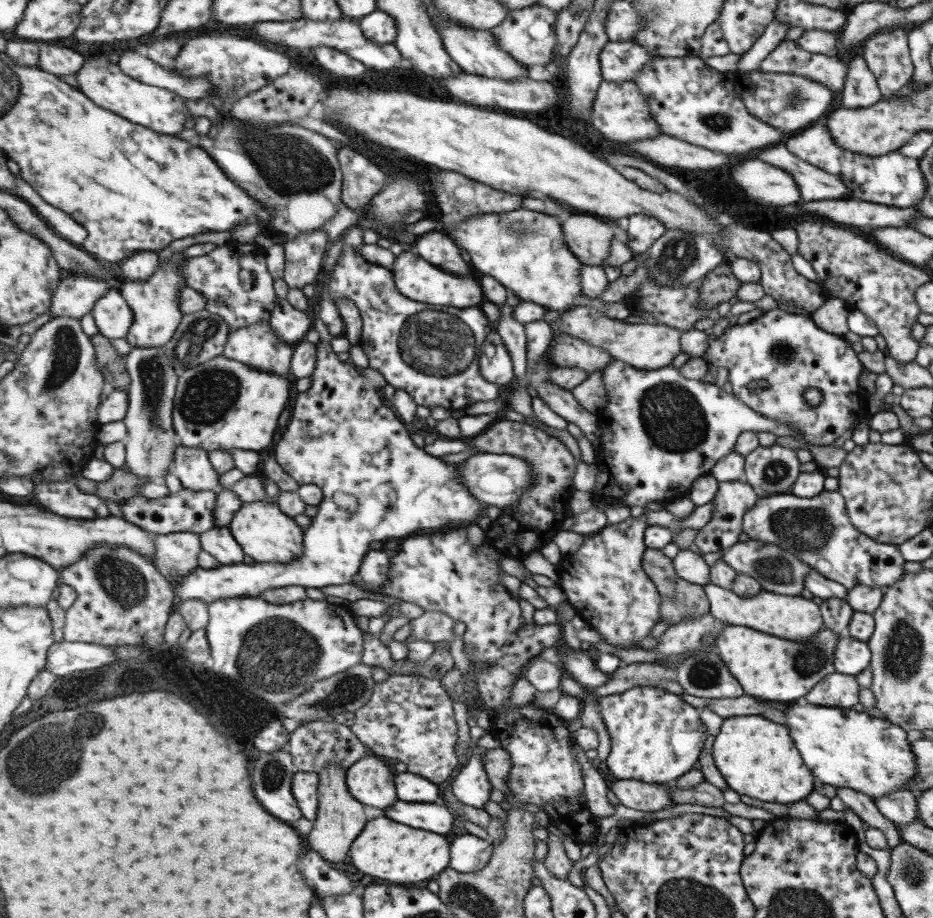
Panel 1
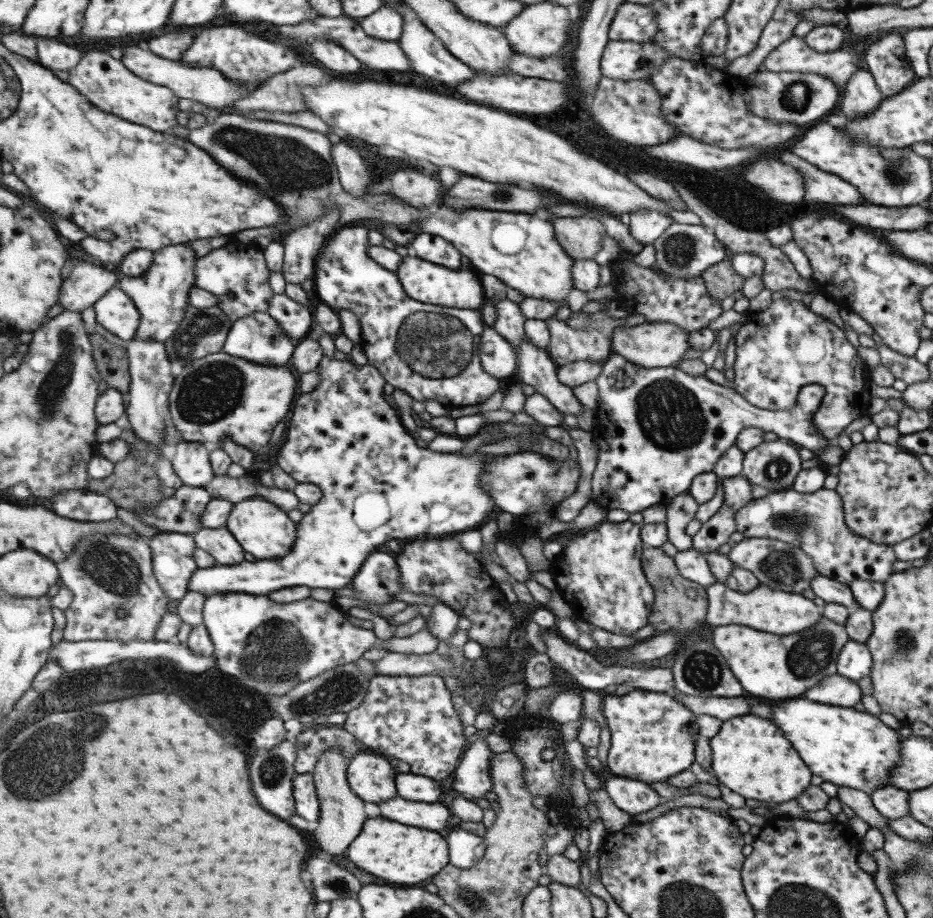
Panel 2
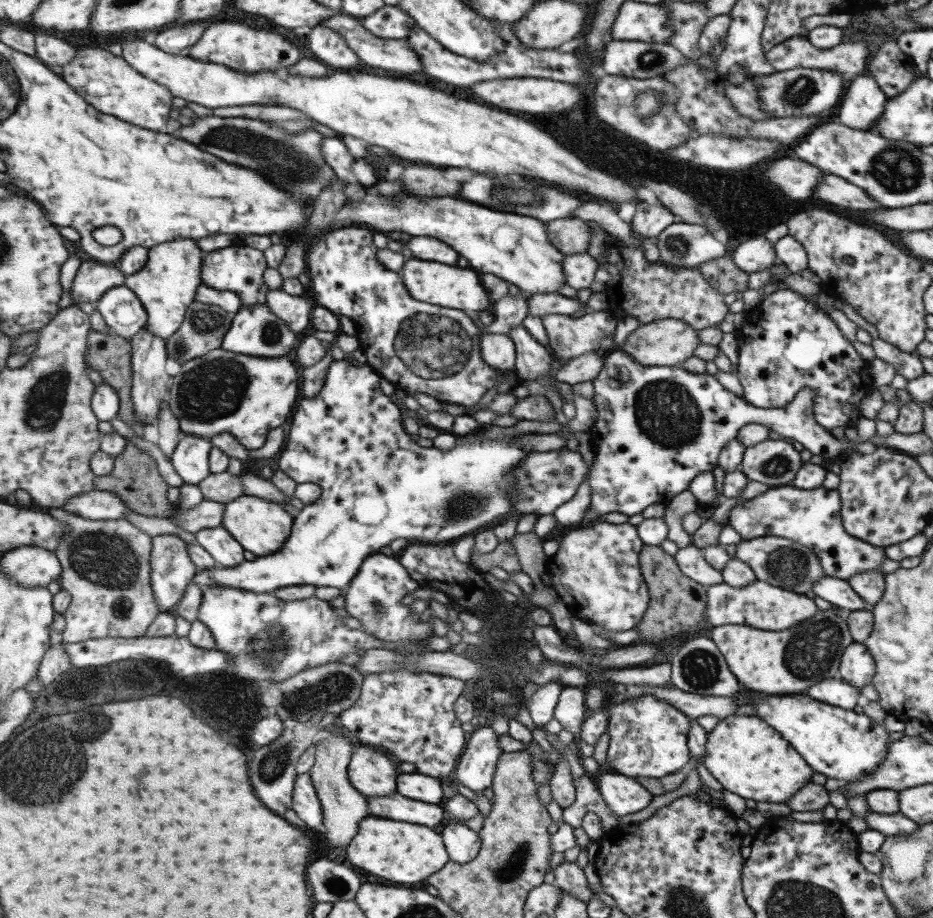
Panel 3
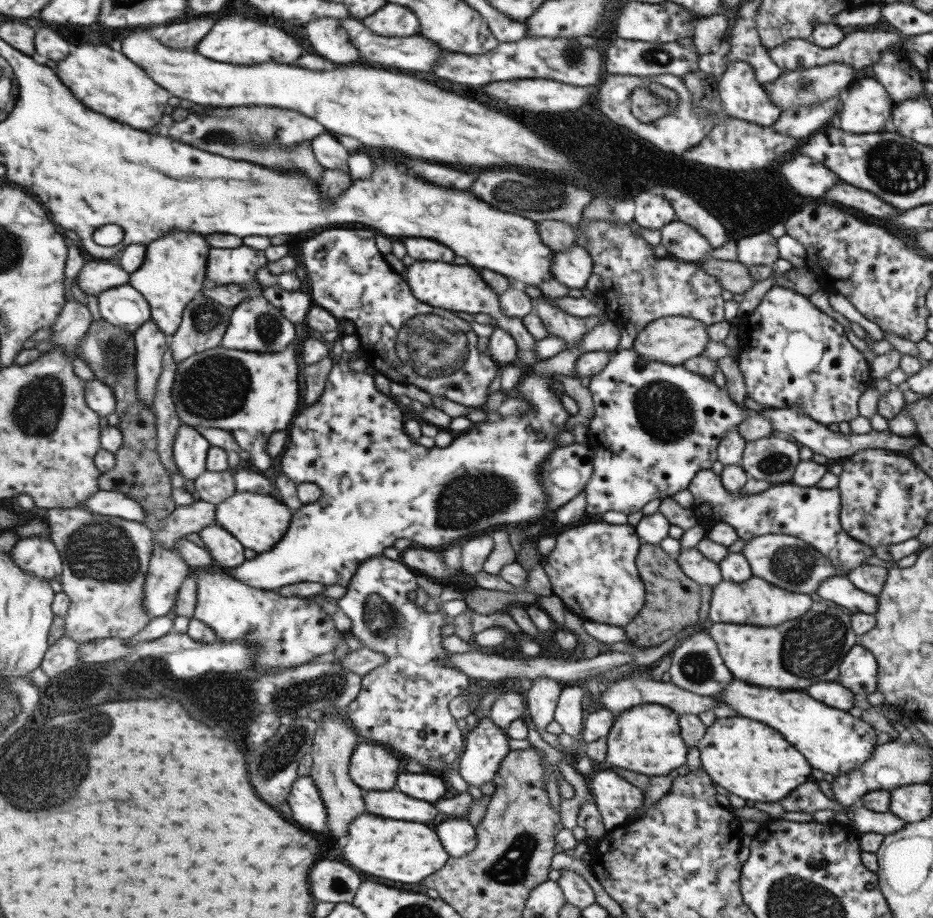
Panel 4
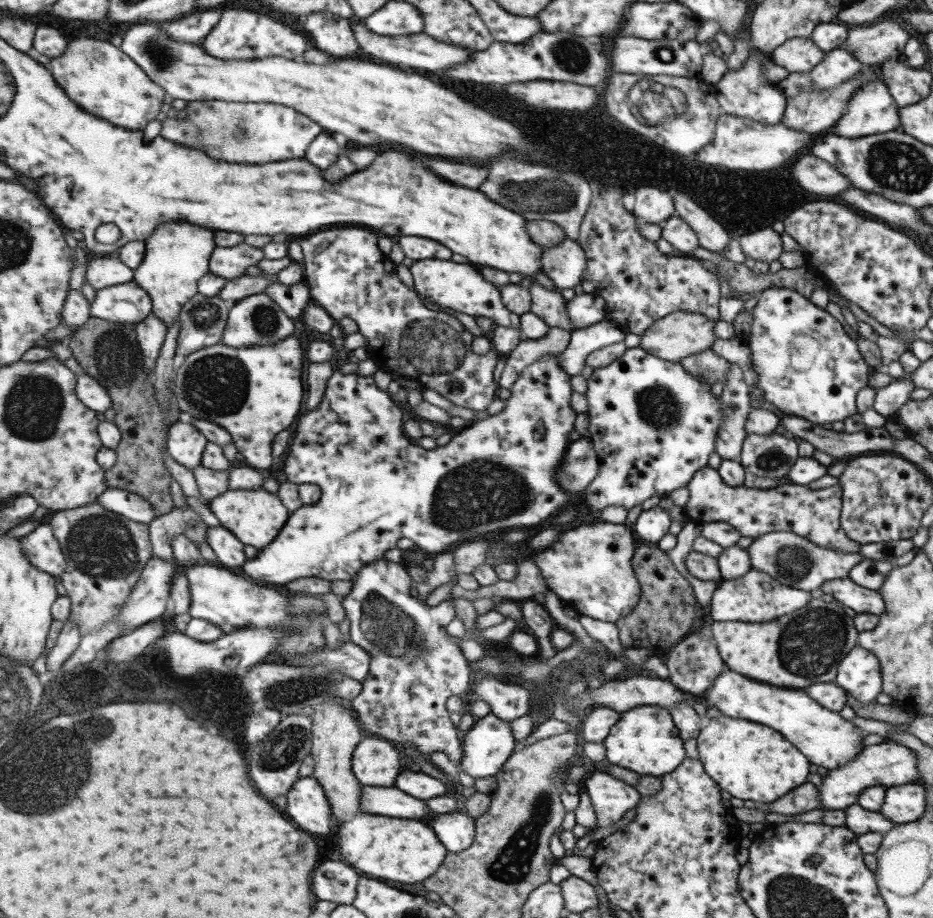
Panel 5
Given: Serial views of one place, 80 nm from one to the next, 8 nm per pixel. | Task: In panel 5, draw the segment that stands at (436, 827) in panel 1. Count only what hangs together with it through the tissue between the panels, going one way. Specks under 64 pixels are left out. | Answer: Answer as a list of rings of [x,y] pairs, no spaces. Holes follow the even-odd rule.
[[[363,786],[363,810],[393,818],[421,820],[429,814],[427,802],[409,796],[399,788],[379,788]]]

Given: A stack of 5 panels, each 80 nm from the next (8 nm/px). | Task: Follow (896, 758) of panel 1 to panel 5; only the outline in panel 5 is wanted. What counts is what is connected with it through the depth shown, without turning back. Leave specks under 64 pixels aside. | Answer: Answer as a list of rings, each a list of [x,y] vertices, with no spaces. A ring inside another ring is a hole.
[[[727,668],[719,672],[712,685],[703,693],[707,706],[717,708],[725,716],[743,718],[757,724],[765,724],[783,734],[789,744],[815,766],[833,770],[847,764],[864,747],[861,739],[865,735],[851,721],[843,719],[838,712],[831,712],[817,704],[802,689],[787,689],[763,682],[753,682]]]

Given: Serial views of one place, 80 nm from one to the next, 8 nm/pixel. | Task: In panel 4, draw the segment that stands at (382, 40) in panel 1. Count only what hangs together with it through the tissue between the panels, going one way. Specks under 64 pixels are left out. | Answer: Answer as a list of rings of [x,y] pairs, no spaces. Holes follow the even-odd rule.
[[[387,3],[382,10],[363,20],[379,36],[403,38],[422,32],[418,16],[410,7]]]

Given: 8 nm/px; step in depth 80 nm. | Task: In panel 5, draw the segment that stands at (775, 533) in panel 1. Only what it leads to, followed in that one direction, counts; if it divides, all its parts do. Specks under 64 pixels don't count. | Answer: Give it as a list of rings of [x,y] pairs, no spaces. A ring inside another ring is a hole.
[[[704,466],[693,474],[686,484],[688,501],[683,512],[691,523],[725,522],[741,537],[755,539],[767,532],[787,532],[797,534],[821,548],[839,553],[857,553],[859,543],[849,540],[840,527],[841,489],[838,484],[809,489],[807,486],[784,482],[775,488],[749,489],[742,484],[730,486],[725,484],[718,472]]]

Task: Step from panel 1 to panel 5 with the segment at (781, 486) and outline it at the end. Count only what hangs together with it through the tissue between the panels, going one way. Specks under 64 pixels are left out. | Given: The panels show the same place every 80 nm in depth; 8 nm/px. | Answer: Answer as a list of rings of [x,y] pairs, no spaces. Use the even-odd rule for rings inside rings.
[[[747,434],[737,462],[755,476],[784,480],[797,460],[796,446],[797,441],[785,434]]]

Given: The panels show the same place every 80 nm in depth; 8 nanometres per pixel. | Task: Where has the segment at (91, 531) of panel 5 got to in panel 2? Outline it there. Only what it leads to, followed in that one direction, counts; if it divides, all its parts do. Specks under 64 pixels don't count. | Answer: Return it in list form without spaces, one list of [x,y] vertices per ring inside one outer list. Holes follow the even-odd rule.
[[[97,533],[89,535],[77,544],[75,551],[58,564],[60,586],[67,586],[74,594],[74,601],[66,610],[67,626],[64,640],[81,642],[83,640],[155,640],[158,628],[169,610],[169,595],[159,584],[154,571],[154,560],[150,539],[129,537],[119,533]]]

